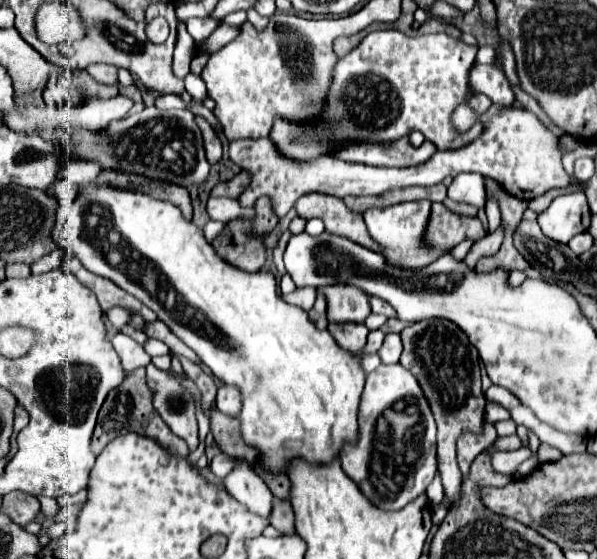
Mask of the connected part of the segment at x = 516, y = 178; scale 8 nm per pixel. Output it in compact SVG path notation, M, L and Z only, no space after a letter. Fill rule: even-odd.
M493 104L483 116L483 134L477 142L463 146L463 150L437 150L427 162L413 168L377 168L367 164L343 162L337 158L315 158L315 162L291 162L291 158L283 158L279 150L275 150L275 142L271 138L239 138L229 142L229 158L233 154L233 162L243 170L253 174L248 187L238 198L245 206L256 201L259 196L267 196L271 200L273 212L277 218L283 218L289 208L307 192L323 192L337 198L347 194L353 196L377 196L387 190L407 188L407 186L433 186L443 182L447 176L457 176L459 172L477 172L481 176L493 178L515 198L533 200L545 194L551 188L569 186L569 176L563 170L561 154L557 152L557 136L551 132L527 110L517 106L499 106Z

